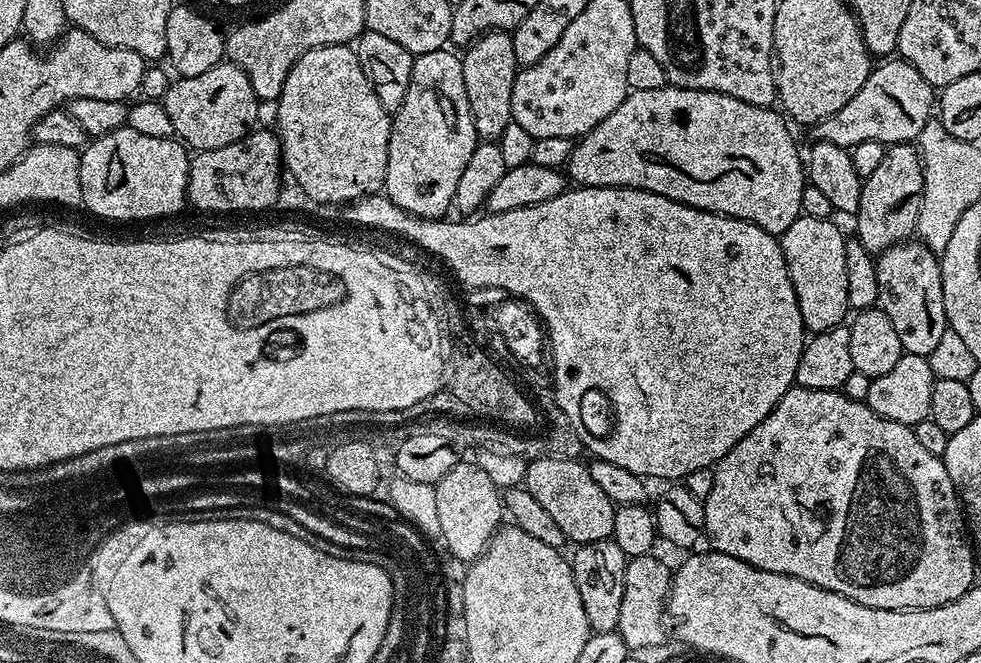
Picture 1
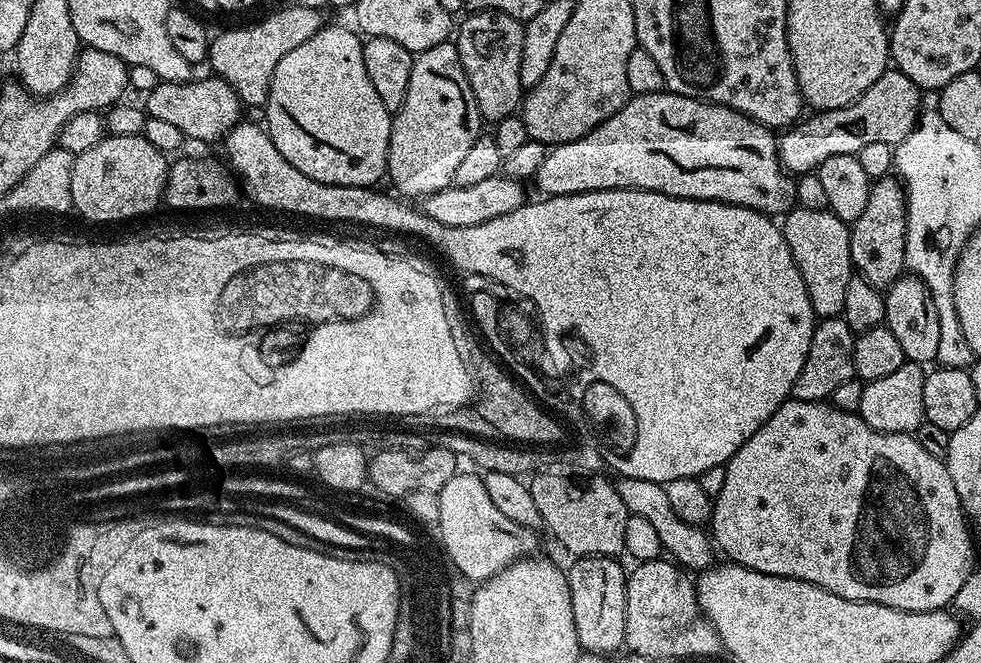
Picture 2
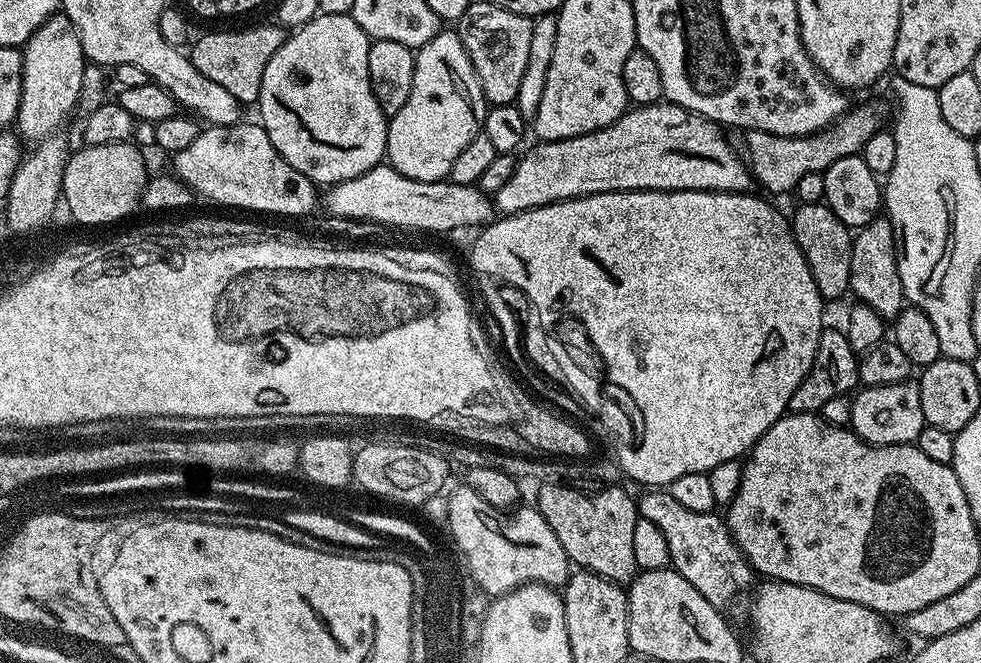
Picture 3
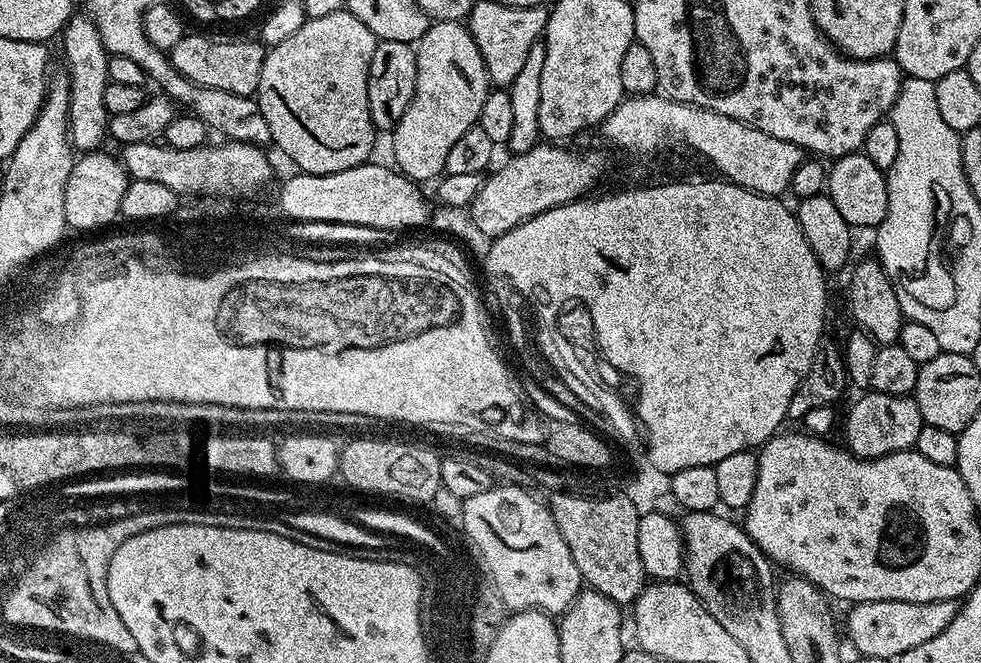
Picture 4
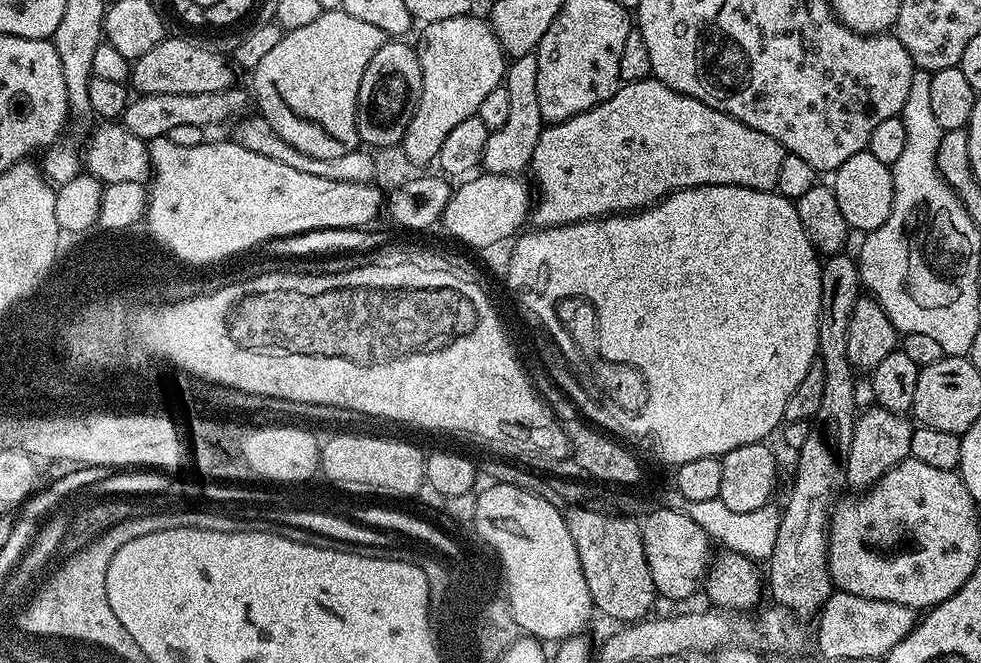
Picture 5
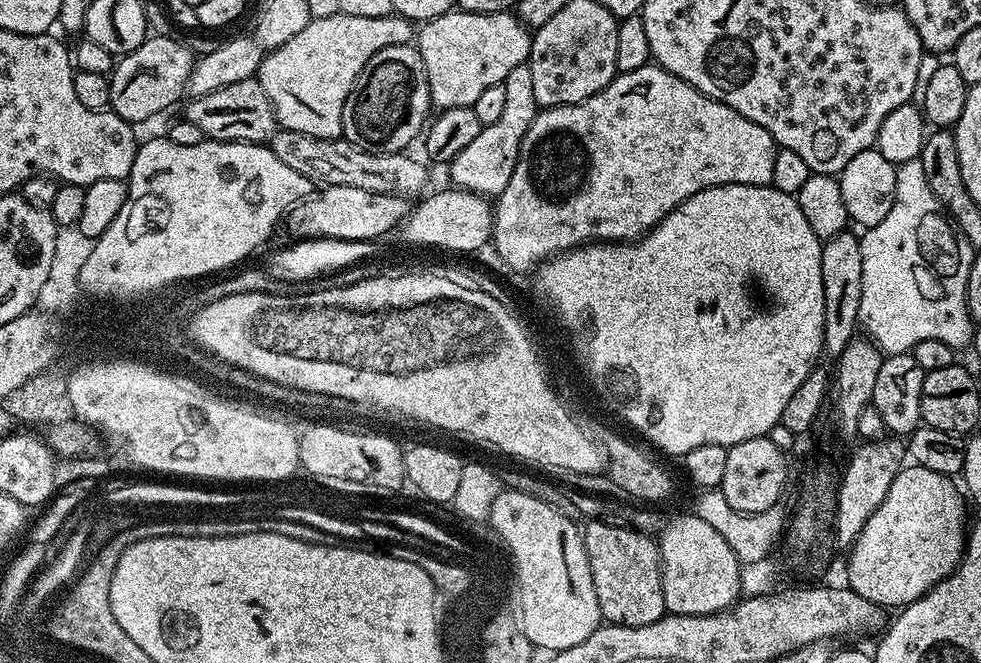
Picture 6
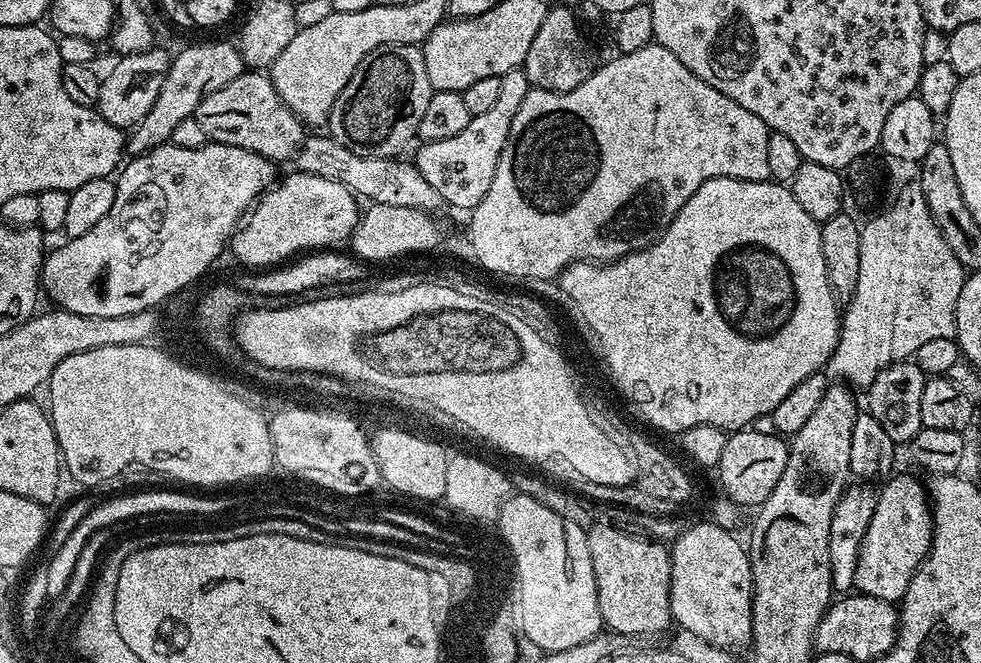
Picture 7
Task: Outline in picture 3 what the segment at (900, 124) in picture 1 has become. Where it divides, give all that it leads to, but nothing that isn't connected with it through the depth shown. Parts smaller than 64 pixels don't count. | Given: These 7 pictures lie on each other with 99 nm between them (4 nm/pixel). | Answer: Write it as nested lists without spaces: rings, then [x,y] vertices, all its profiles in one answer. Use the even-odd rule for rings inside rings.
[[[860,104],[857,108],[849,107],[844,115],[837,116],[827,128],[822,128],[810,136],[779,136],[769,132],[748,132],[748,152],[746,160],[750,171],[768,192],[791,193],[798,186],[798,178],[815,172],[824,173],[827,168],[840,158],[863,153],[866,142],[881,131],[884,112],[876,104]]]

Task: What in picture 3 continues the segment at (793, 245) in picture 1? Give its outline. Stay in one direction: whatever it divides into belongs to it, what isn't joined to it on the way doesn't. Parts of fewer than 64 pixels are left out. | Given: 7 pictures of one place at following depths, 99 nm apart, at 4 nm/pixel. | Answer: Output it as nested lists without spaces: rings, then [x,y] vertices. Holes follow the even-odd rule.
[[[824,202],[800,204],[796,213],[791,213],[792,233],[810,266],[810,274],[825,301],[832,302],[843,292],[849,291],[850,254],[852,253],[853,233],[844,225]]]

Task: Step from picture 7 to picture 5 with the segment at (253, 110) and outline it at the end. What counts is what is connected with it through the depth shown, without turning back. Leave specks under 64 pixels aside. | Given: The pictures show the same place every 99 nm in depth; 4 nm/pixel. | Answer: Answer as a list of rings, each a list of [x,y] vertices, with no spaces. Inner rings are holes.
[[[233,86],[216,93],[137,95],[129,99],[128,105],[124,108],[122,123],[126,130],[130,130],[130,134],[147,142],[168,135],[168,132],[175,130],[177,126],[198,126],[207,129],[208,124],[224,124],[227,120],[236,122],[249,111],[248,104],[250,108],[249,93],[245,89],[244,92],[240,86]]]

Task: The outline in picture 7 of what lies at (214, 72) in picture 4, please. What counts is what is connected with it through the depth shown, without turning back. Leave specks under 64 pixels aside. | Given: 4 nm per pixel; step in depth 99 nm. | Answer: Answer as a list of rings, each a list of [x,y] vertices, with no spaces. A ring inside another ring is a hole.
[[[153,46],[146,51],[127,53],[118,59],[108,76],[105,75],[101,81],[96,106],[100,115],[116,128],[130,130],[144,120],[163,92],[172,56],[159,46]]]

